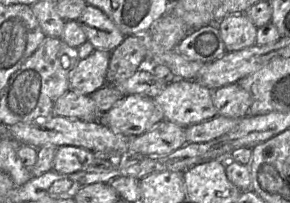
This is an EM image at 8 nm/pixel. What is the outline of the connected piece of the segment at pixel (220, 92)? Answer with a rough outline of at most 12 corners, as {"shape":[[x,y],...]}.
{"shape":[[238,83],[213,90],[218,114],[243,118],[251,95]]}

